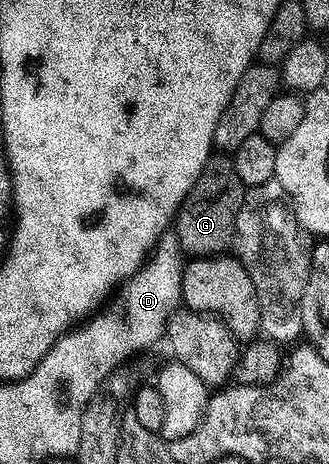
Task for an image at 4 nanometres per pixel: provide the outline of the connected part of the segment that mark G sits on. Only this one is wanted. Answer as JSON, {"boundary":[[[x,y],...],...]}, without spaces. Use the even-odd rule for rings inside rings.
{"boundary":[[[222,152],[211,156],[172,223],[172,232],[178,237],[183,255],[190,258],[225,255],[234,245],[236,216],[240,212],[240,204],[244,204],[246,192],[247,187],[243,186],[240,176],[236,176],[233,157]]]}

